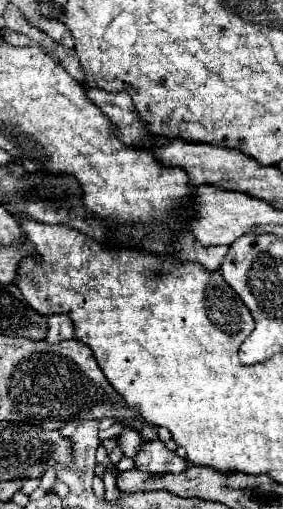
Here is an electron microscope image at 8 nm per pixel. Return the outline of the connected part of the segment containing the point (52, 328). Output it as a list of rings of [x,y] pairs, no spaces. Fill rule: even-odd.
[[[65,314],[49,316],[47,320],[49,320],[49,334],[47,334],[49,344],[57,344],[57,342],[73,338],[75,328],[73,328],[73,322]]]

